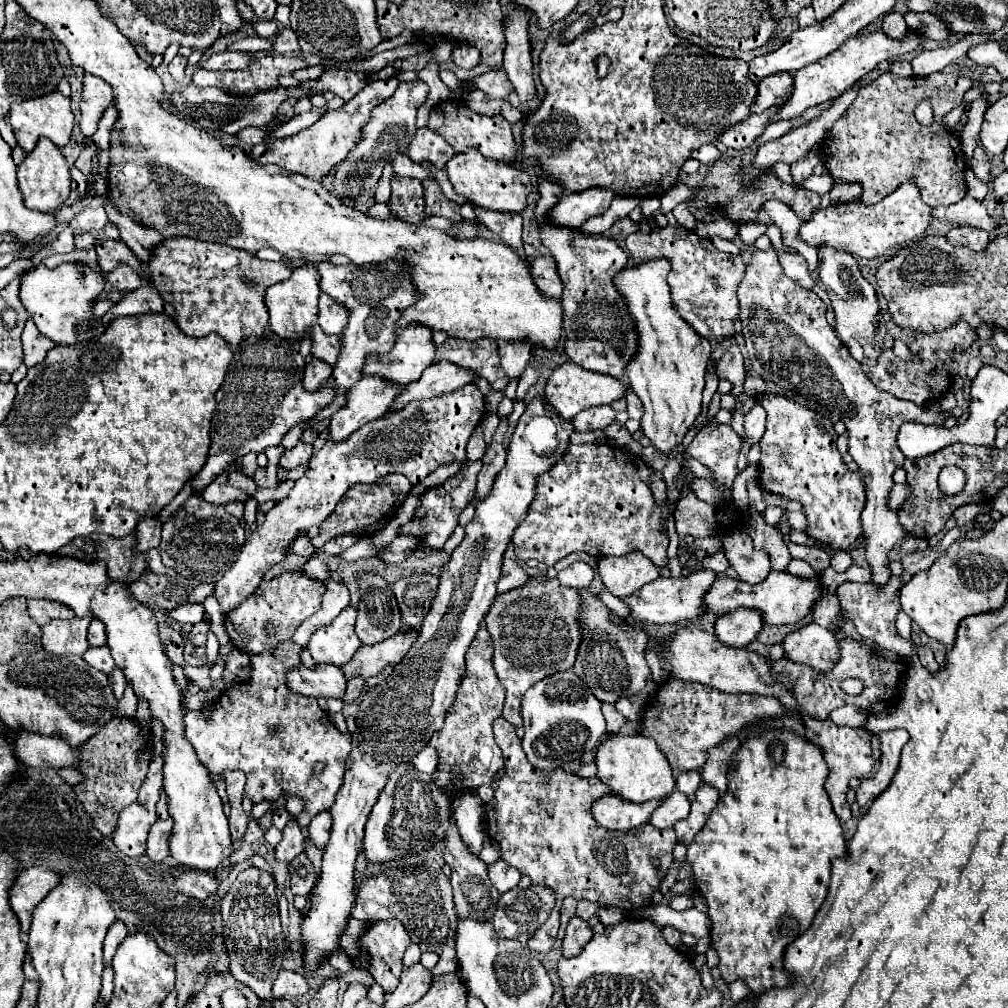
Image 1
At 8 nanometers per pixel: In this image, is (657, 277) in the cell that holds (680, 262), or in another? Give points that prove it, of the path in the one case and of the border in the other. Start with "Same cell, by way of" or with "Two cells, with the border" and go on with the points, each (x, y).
Two cells, with the border (631, 264), (639, 265), (658, 259), (665, 259), (670, 262), (671, 269), (667, 276), (667, 284), (671, 291), (673, 308), (677, 312)

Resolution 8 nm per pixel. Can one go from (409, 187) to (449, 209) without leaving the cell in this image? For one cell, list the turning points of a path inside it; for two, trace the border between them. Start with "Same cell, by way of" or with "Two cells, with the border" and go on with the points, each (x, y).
Two cells, with the border (422, 181), (422, 185), (424, 188), (424, 203), (426, 203), (425, 211), (430, 217)

